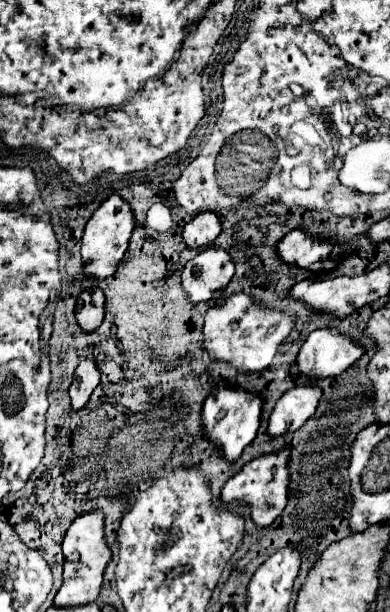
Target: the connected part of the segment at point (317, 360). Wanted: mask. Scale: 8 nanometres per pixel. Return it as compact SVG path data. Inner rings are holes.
M318 329L308 335L298 357L296 369L308 379L342 375L362 357L364 349L336 329Z

